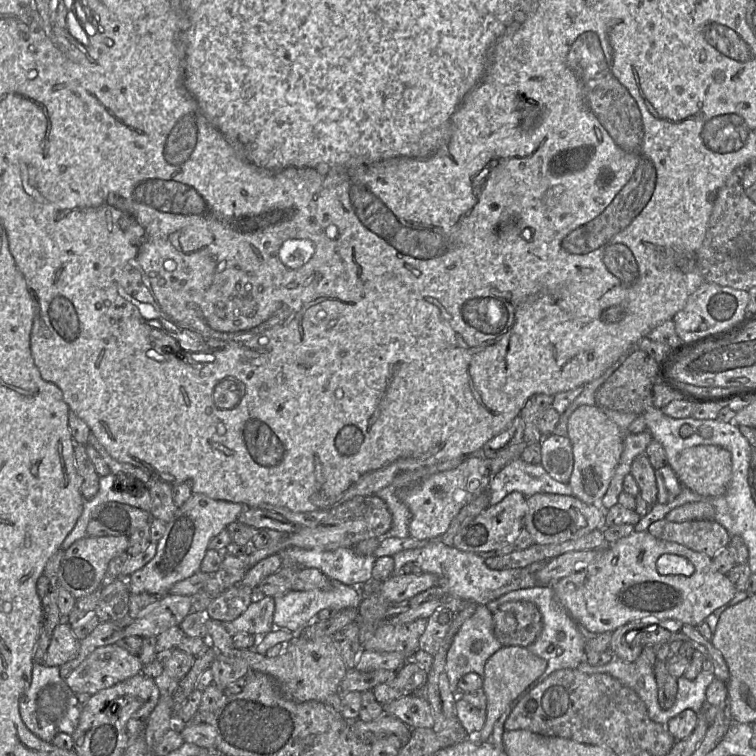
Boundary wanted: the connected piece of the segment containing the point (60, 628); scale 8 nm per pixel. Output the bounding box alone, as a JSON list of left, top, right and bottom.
[43,620,79,666]

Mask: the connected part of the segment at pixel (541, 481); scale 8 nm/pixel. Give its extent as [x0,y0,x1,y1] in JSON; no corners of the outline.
[487,458,573,504]

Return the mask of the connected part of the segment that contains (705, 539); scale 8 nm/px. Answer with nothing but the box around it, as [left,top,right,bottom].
[648,518,731,558]

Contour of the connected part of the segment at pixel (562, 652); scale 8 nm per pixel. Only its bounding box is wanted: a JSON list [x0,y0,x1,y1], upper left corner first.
[486,585,586,750]

